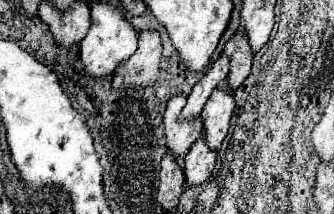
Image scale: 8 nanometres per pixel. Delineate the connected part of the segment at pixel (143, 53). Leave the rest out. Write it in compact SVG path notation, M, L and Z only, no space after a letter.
M141 30L137 52L117 68L115 86L131 84L153 84L159 76L161 58L161 34L159 30Z

